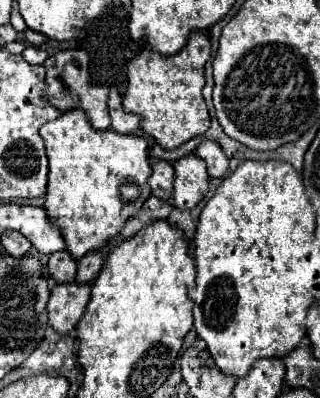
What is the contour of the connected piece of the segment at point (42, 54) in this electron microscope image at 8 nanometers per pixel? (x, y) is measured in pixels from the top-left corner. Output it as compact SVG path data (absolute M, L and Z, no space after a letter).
M29 45L21 53L23 58L31 65L42 65L49 57L48 53L40 48Z

